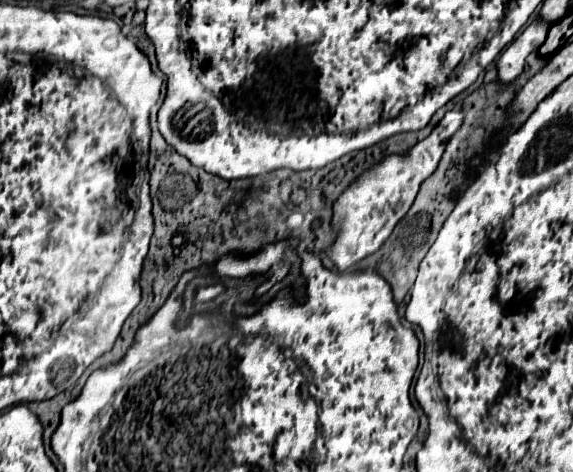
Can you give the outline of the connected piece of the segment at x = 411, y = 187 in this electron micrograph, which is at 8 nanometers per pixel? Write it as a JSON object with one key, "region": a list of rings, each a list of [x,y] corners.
{"region":[[[451,110],[443,116],[443,120],[433,128],[433,132],[411,148],[411,156],[391,156],[391,160],[383,160],[367,174],[359,176],[335,202],[335,218],[333,224],[339,226],[339,238],[331,248],[331,260],[335,266],[345,272],[349,266],[361,262],[363,258],[375,254],[385,240],[391,236],[393,228],[399,220],[409,212],[421,184],[435,172],[449,138],[461,128],[463,114],[461,110]]]}

